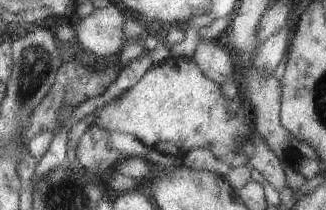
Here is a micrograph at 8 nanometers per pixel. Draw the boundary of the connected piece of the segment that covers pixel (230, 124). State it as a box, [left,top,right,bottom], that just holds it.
[96,57,255,160]

